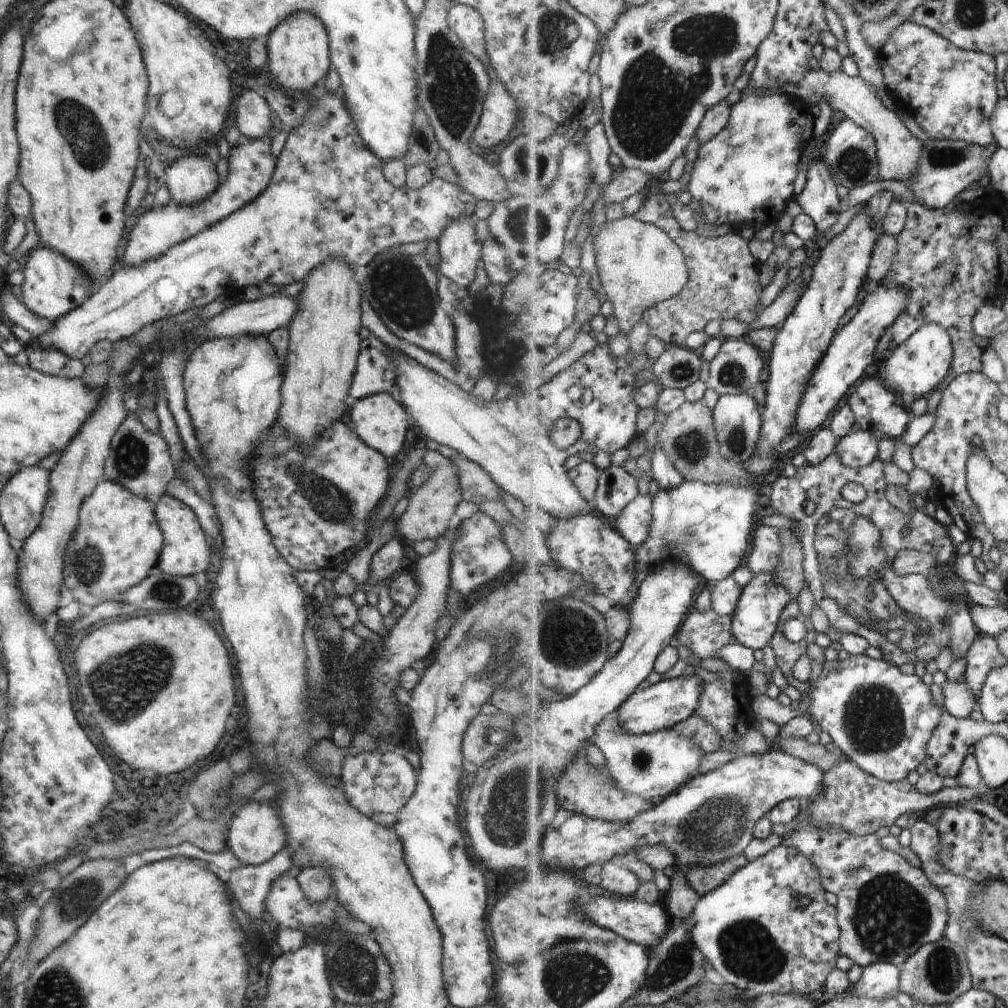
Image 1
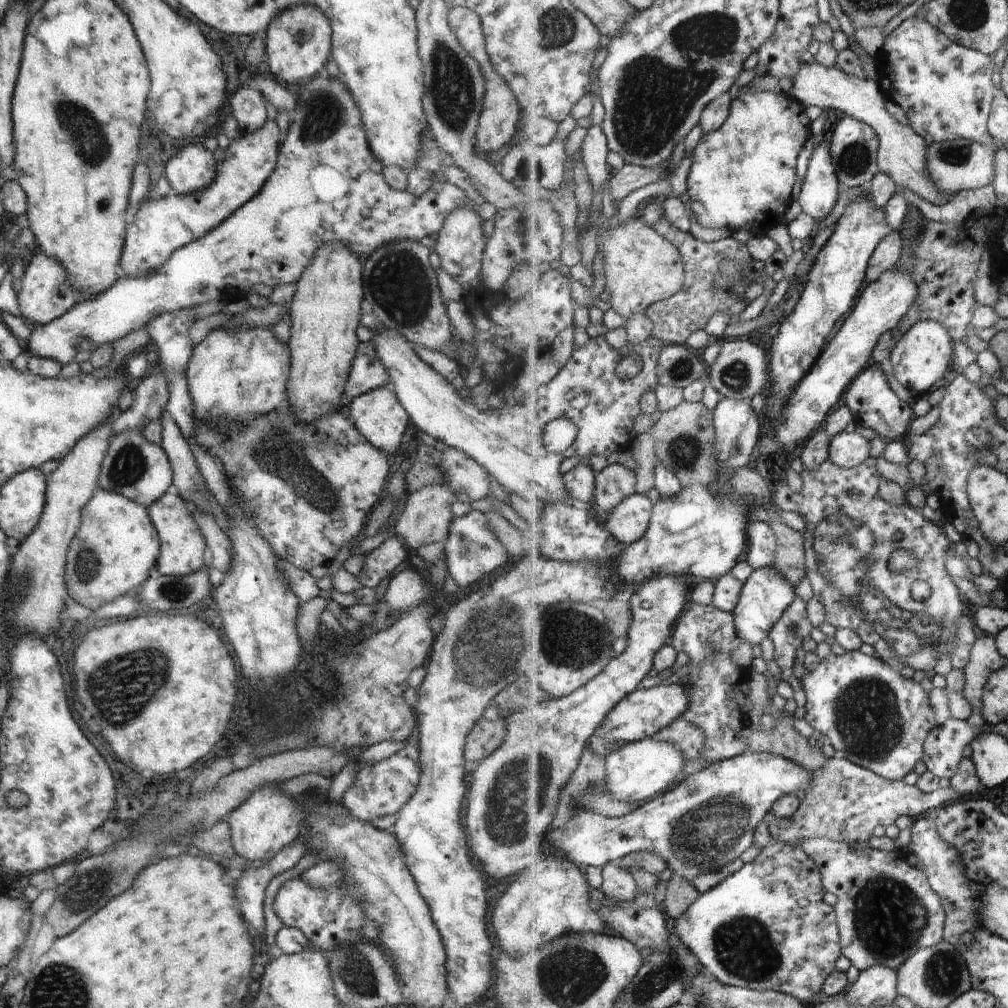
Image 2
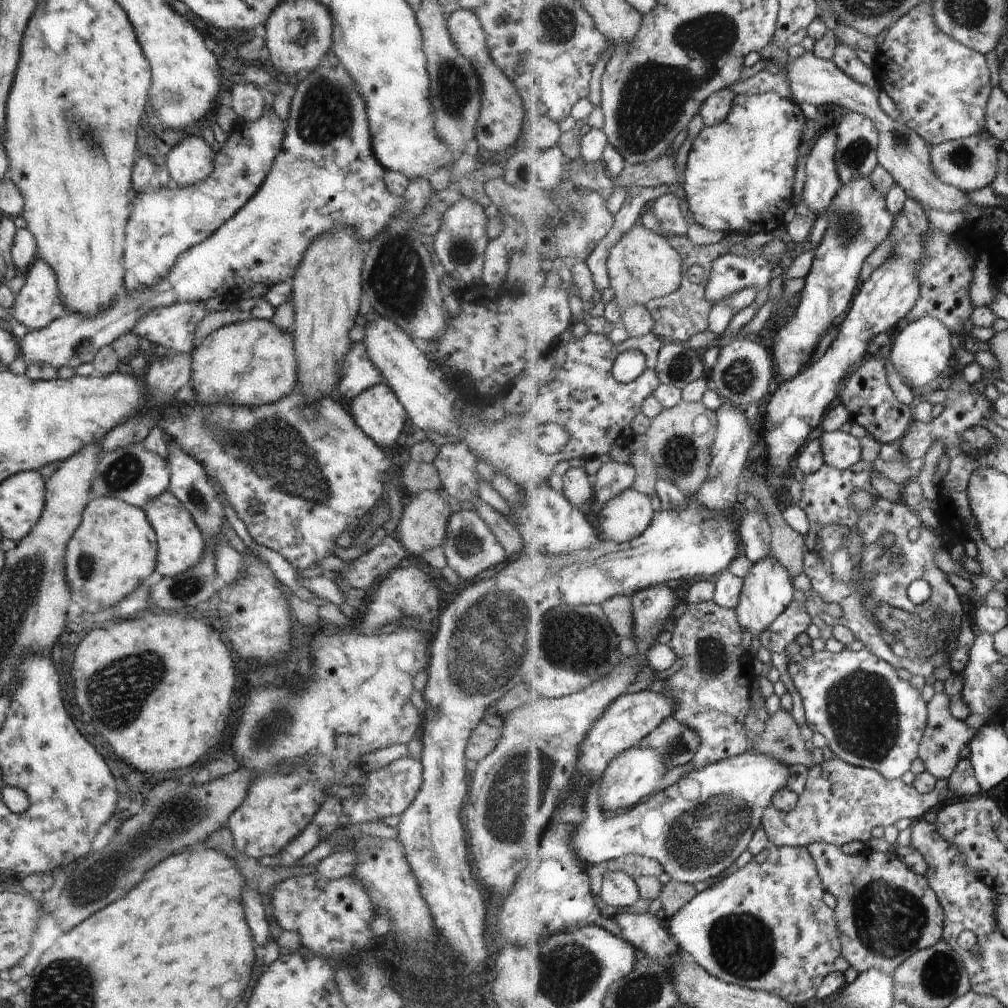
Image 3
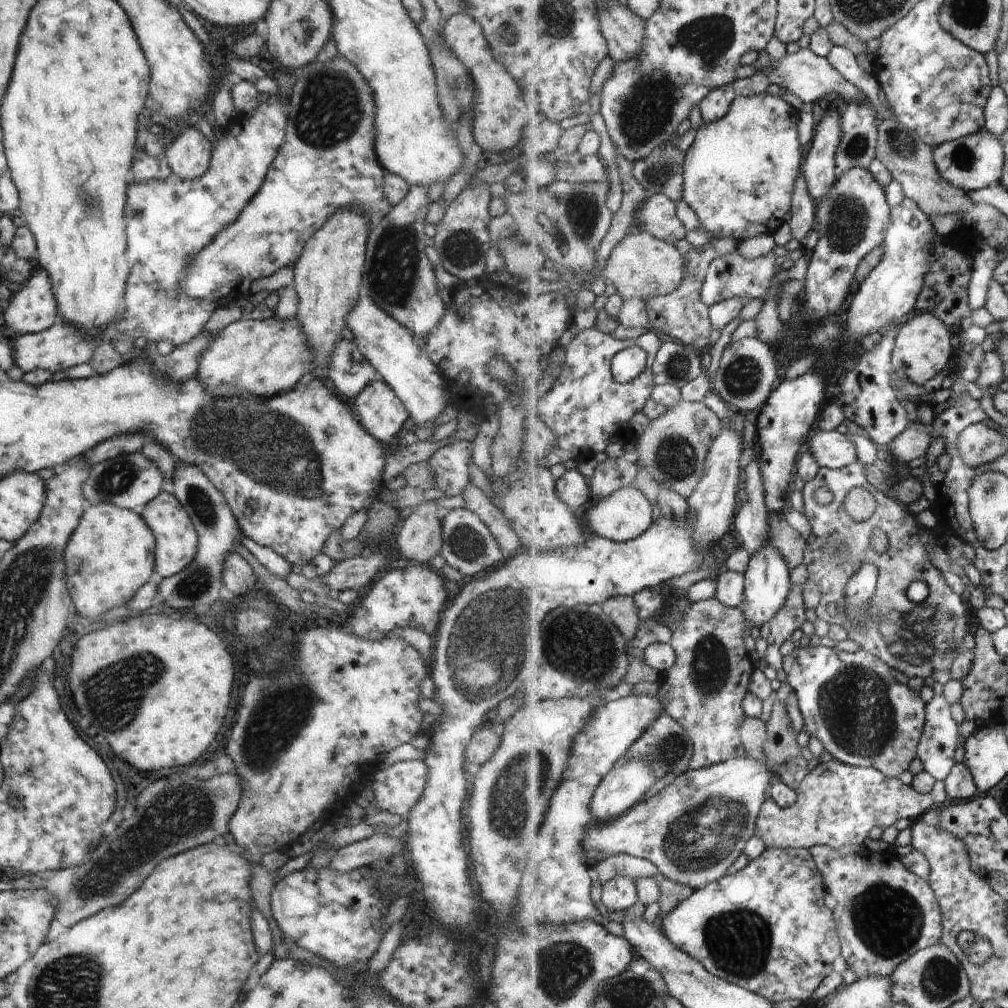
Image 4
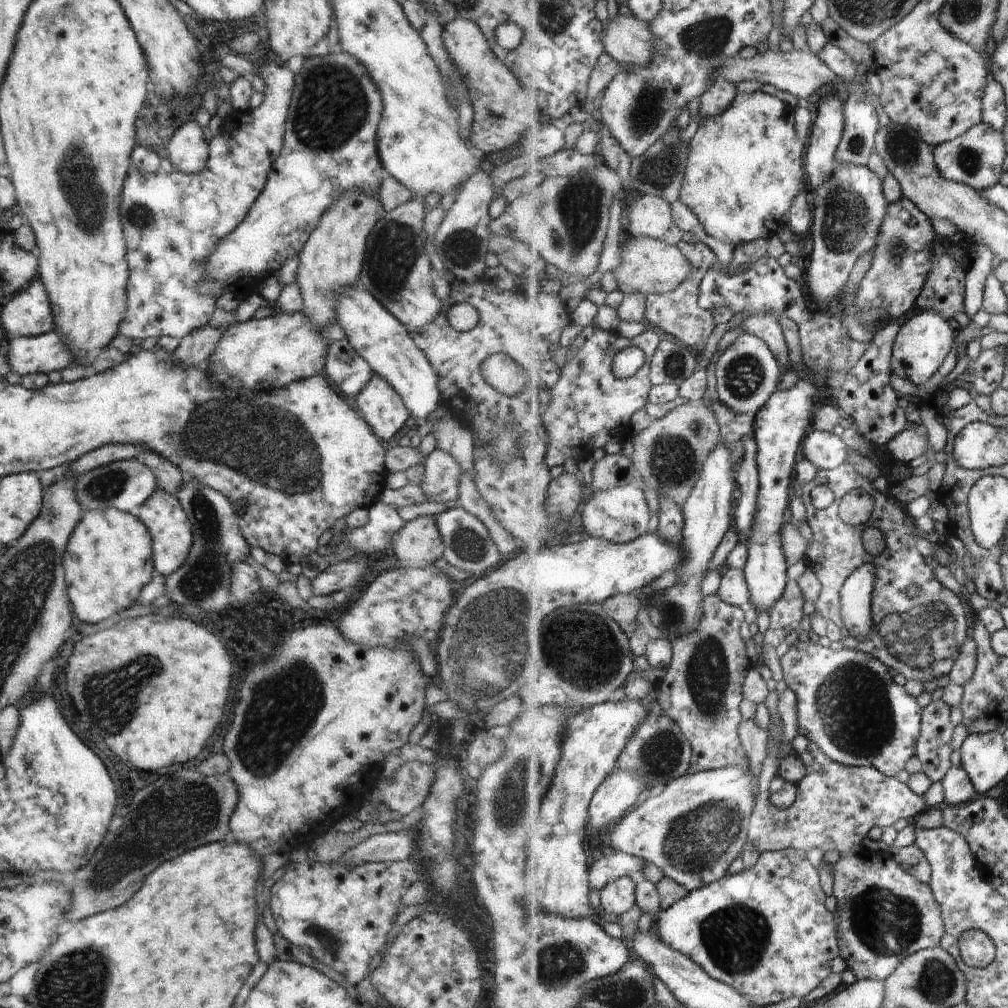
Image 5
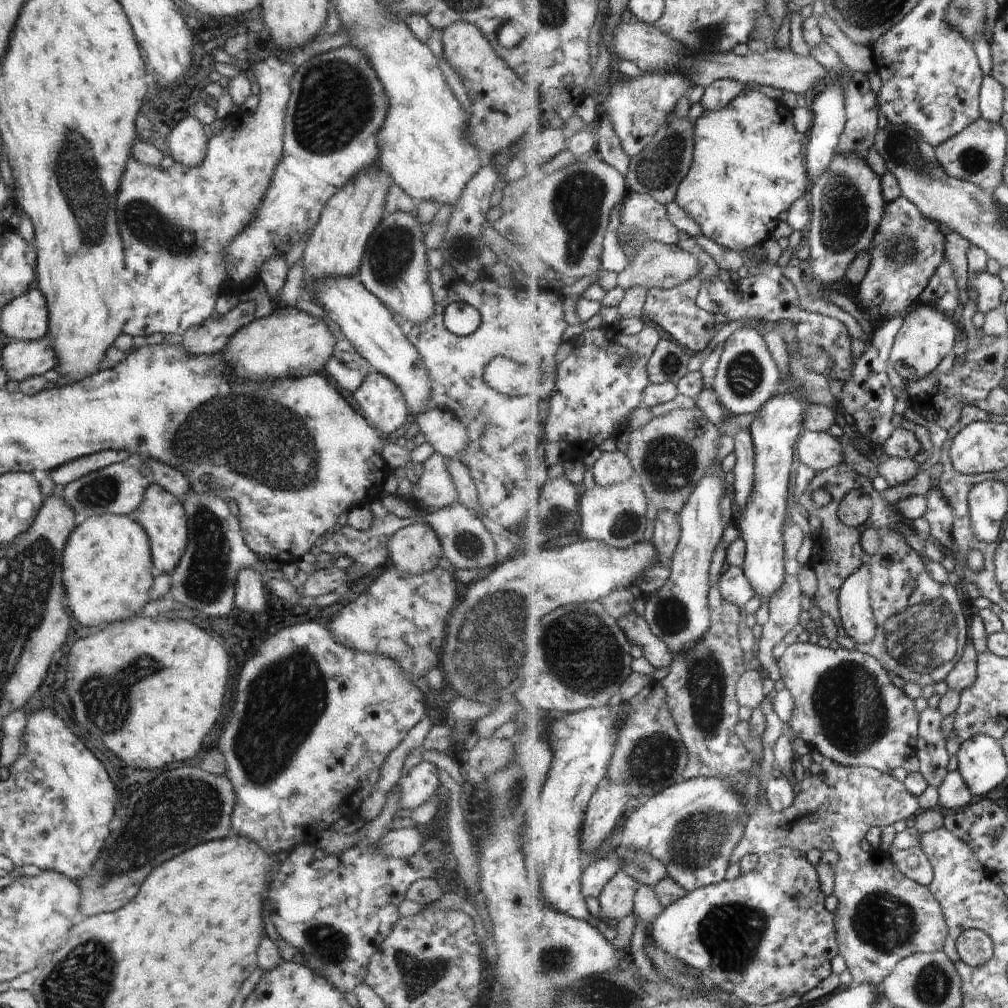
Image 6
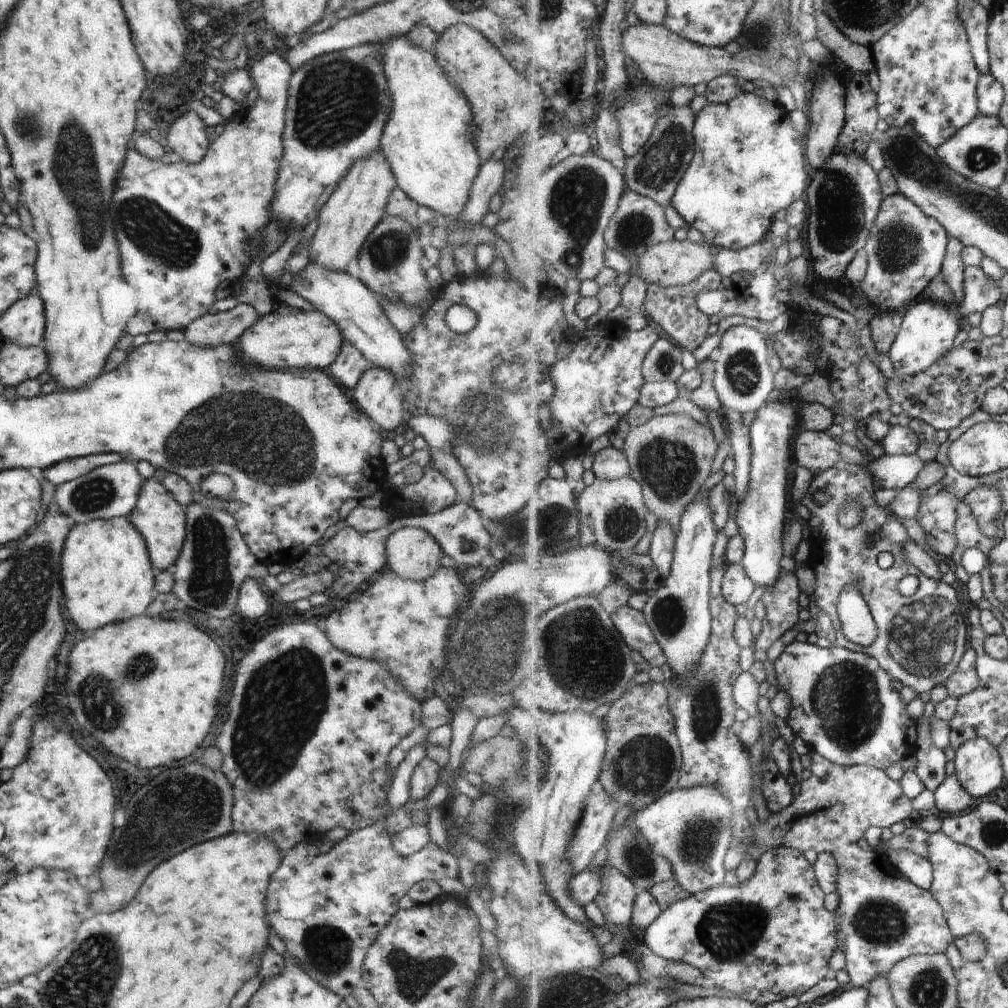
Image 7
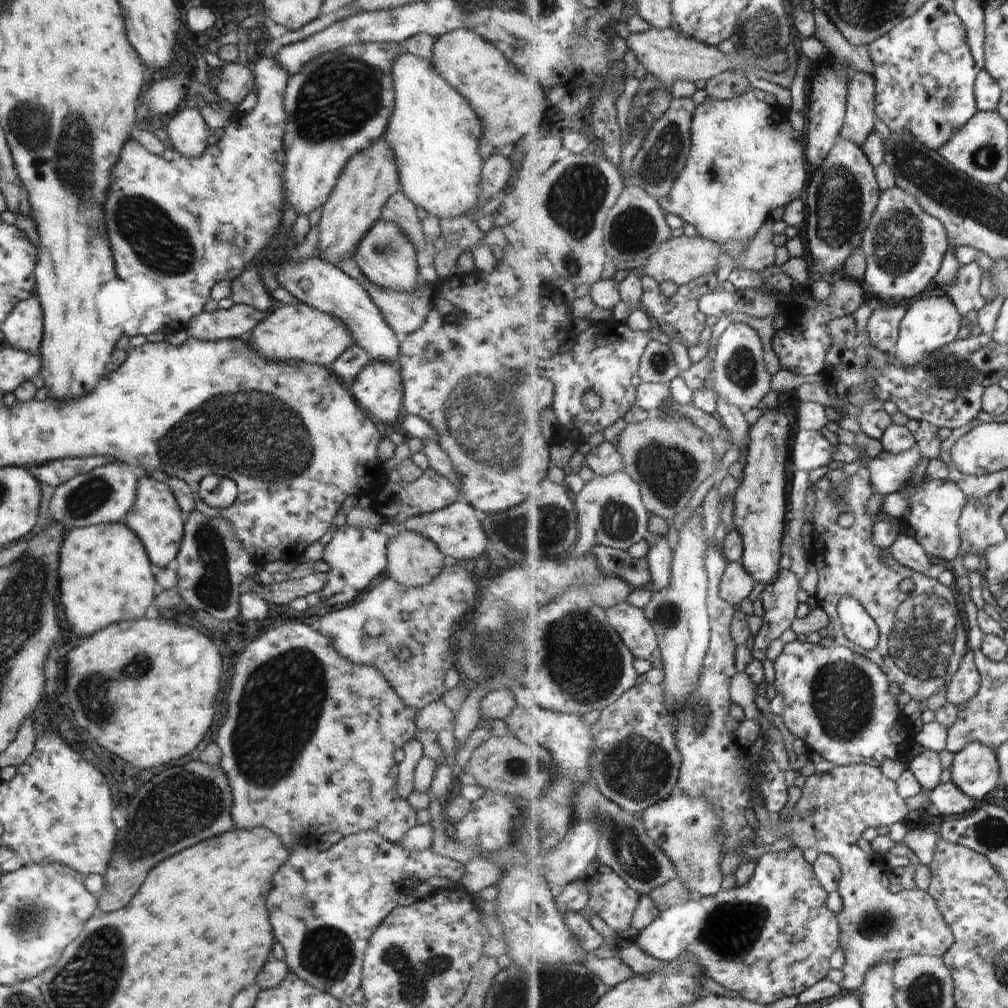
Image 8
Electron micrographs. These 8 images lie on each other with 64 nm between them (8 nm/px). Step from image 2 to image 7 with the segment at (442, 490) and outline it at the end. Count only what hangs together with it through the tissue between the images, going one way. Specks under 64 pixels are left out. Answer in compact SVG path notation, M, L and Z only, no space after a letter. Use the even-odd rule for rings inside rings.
M404 527L386 543L387 569L404 580L425 581L440 567L444 556L440 545L422 529Z

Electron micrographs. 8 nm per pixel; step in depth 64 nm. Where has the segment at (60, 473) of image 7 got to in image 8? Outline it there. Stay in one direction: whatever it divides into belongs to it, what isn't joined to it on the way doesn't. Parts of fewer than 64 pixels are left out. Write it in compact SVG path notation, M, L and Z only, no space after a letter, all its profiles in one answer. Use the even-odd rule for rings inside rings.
M66 457L28 466L28 472L40 483L60 486L71 478L113 462L108 457Z

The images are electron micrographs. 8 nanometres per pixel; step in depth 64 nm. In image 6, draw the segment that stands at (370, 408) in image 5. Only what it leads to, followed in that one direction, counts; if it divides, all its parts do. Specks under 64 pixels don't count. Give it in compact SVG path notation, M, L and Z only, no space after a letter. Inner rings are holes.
M376 370L366 375L353 396L364 418L371 420L384 439L412 418L402 391L393 380Z

